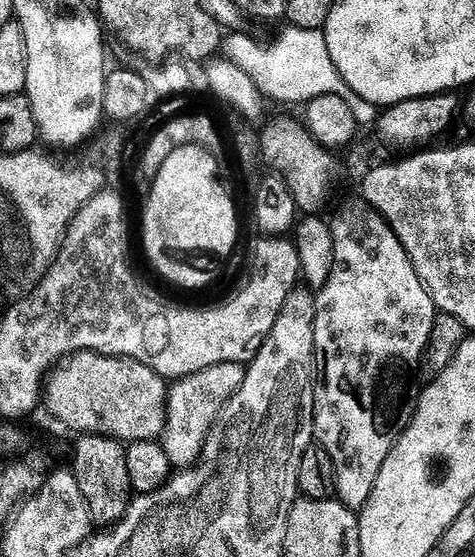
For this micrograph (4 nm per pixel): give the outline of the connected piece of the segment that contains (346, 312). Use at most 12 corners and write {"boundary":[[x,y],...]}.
{"boundary":[[335,221],[314,430],[358,511],[440,318],[387,221]]}

